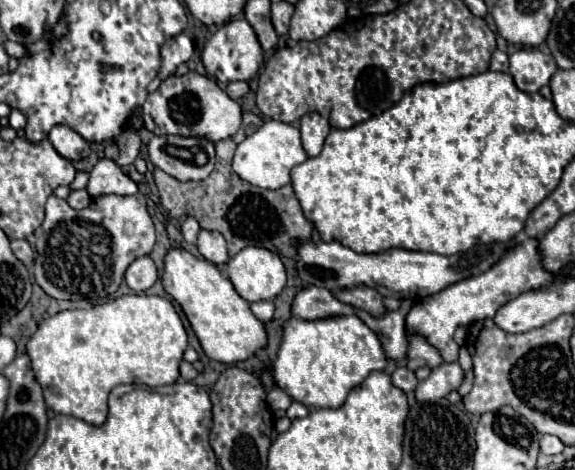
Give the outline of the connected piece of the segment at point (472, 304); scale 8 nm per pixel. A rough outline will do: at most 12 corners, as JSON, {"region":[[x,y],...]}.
{"region":[[537,241],[493,269],[418,299],[407,335],[457,361],[453,333],[549,285]]}

